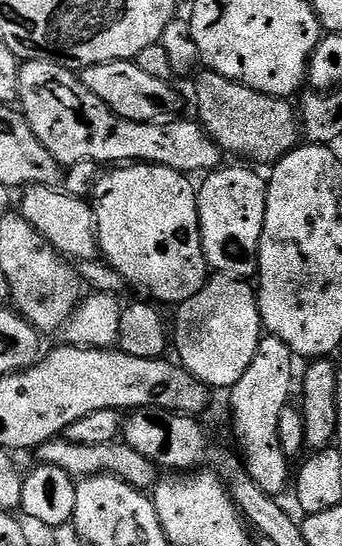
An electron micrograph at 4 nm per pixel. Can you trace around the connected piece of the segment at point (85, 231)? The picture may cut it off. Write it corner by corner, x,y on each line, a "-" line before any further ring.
29,186
23,191
18,213
65,258
77,263
97,261
100,244
96,241
96,211
87,197
70,194
51,186

